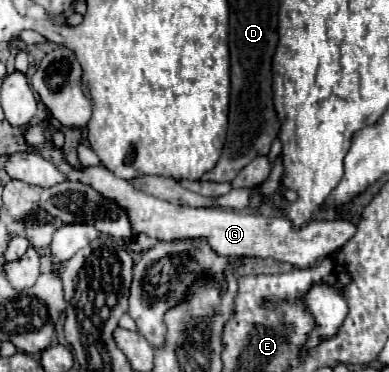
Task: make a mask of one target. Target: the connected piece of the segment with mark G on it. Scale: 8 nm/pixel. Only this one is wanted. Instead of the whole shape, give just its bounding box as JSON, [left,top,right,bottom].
[25,125,357,267]

